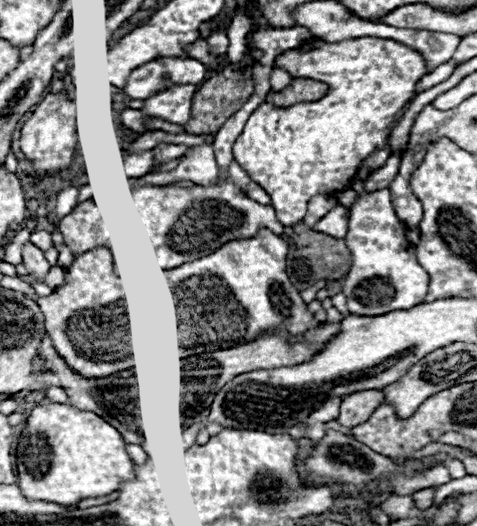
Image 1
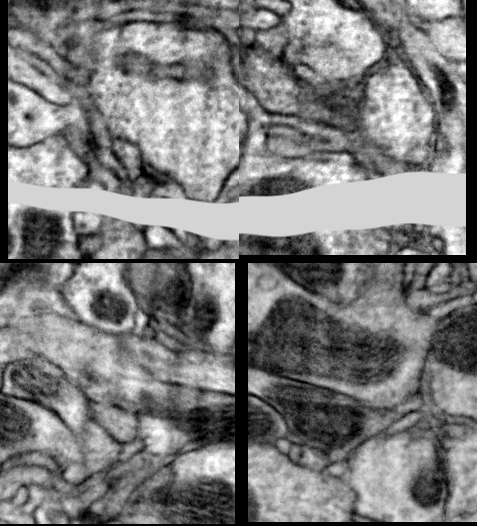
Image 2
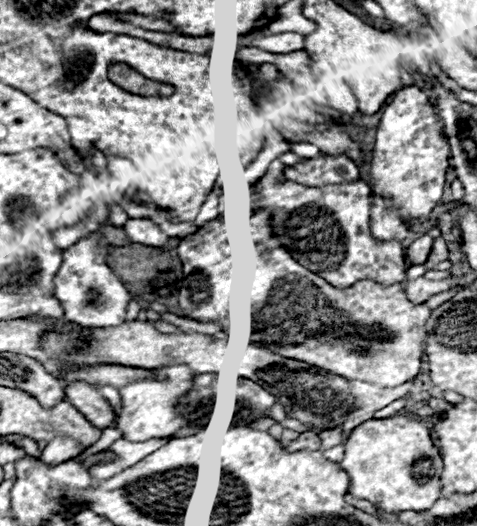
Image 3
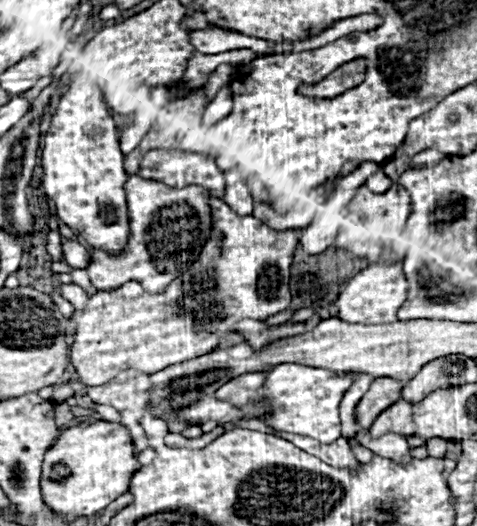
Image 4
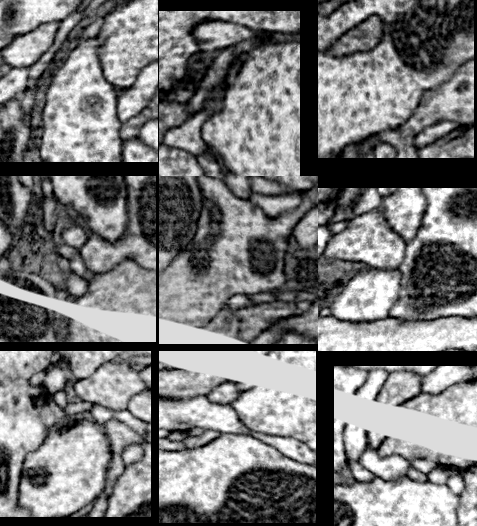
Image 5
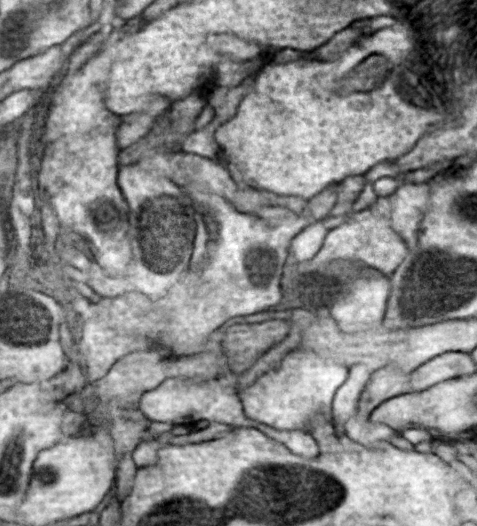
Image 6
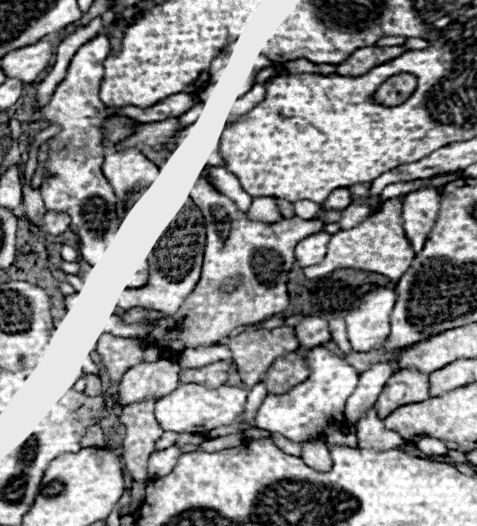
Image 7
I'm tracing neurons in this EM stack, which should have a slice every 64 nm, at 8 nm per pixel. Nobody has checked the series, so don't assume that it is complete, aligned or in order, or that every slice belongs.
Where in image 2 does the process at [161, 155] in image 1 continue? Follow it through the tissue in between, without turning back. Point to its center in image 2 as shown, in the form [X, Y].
[304, 126]

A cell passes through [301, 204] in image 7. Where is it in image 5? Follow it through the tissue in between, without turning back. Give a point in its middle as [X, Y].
[257, 184]

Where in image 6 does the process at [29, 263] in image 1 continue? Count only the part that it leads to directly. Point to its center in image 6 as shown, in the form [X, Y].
[50, 222]

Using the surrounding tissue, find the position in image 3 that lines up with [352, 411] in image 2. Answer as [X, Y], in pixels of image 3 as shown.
[349, 392]

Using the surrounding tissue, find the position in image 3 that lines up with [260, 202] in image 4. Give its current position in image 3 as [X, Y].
[208, 203]

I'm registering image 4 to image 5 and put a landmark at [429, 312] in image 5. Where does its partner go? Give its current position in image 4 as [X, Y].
[433, 317]

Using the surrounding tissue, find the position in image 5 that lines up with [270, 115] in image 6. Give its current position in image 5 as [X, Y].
[257, 108]

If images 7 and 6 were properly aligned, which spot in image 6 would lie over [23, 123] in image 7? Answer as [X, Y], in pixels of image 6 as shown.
[36, 132]

